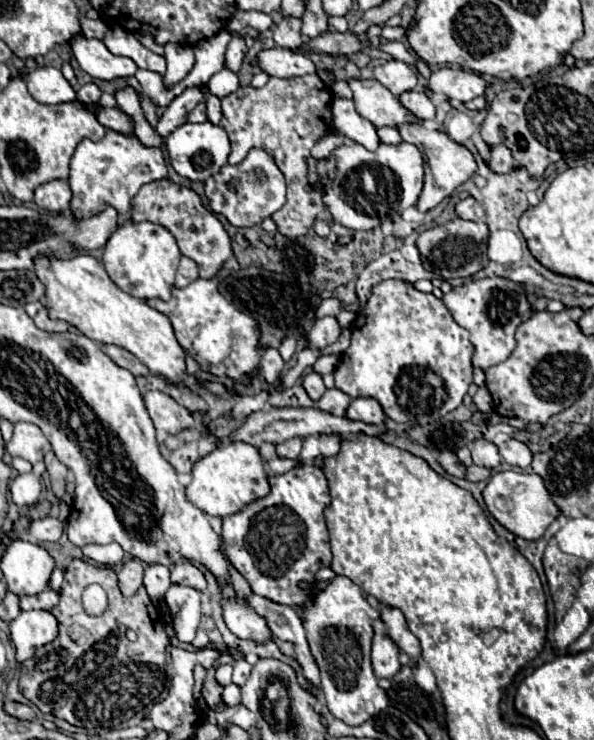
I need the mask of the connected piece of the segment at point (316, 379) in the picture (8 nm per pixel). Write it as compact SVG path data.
M309 371L309 373L303 377L303 387L305 387L307 395L309 395L313 401L319 401L319 397L325 393L323 379L321 379L321 375L315 373L315 371Z

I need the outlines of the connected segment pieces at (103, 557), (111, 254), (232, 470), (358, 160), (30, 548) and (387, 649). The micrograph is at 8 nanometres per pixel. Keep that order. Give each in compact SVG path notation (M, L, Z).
M109 543L109 545L85 545L83 547L83 555L101 563L101 565L117 565L123 559L123 549L117 543Z
M131 223L121 225L103 249L103 267L111 281L123 289L125 293L137 299L169 299L171 287L175 283L175 271L181 259L181 251L177 247L175 237L163 229L163 225L155 223Z
M241 441L223 443L217 449L213 449L209 455L199 459L193 465L193 481L187 487L187 499L199 507L201 511L209 515L233 515L241 511L245 505L253 503L255 499L261 499L269 493L269 483L265 475L263 457L259 455L259 449Z
M347 143L335 153L335 177L323 187L323 203L327 205L333 219L355 231L369 231L383 223L383 219L395 211L403 213L415 205L423 189L423 157L421 151L411 143L385 145L367 151L359 143Z
M23 539L11 541L1 557L7 589L19 597L41 593L49 585L53 569L53 557L43 547Z
M379 633L371 643L371 665L375 677L393 677L399 671L399 649L391 639L381 637Z

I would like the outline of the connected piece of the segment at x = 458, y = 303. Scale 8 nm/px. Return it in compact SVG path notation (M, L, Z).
M503 277L479 279L461 287L453 287L447 295L443 295L443 303L449 307L453 319L469 331L471 343L475 345L473 365L481 369L497 365L511 355L515 349L515 329L533 313L523 285Z

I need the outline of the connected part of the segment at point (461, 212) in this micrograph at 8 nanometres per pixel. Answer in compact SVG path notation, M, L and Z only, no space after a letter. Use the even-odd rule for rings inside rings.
M467 197L465 201L459 201L457 207L455 207L455 211L457 211L457 215L461 219L469 219L469 221L481 221L483 215L485 215L483 207L473 197Z

